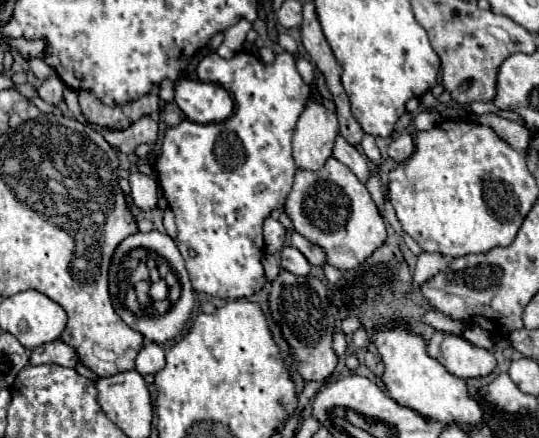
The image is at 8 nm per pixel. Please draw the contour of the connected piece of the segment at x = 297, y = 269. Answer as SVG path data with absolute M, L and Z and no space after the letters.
M287 245L283 251L281 251L281 267L283 269L287 269L287 271L291 271L293 275L309 275L309 269L311 269L311 265L309 265L309 261L303 257L303 253L301 251L297 251L295 247L291 247L291 245Z

